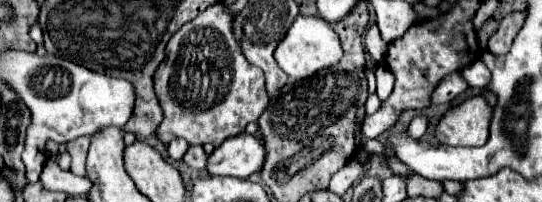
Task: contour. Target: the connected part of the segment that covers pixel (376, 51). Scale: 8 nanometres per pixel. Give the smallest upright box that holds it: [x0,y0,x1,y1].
[364,25,386,65]

